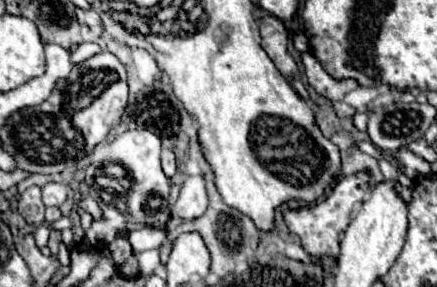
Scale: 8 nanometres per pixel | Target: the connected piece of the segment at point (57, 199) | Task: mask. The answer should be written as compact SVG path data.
M48 183L42 187L42 201L46 207L54 205L54 207L60 207L64 201L66 201L66 189L64 185L60 183Z

